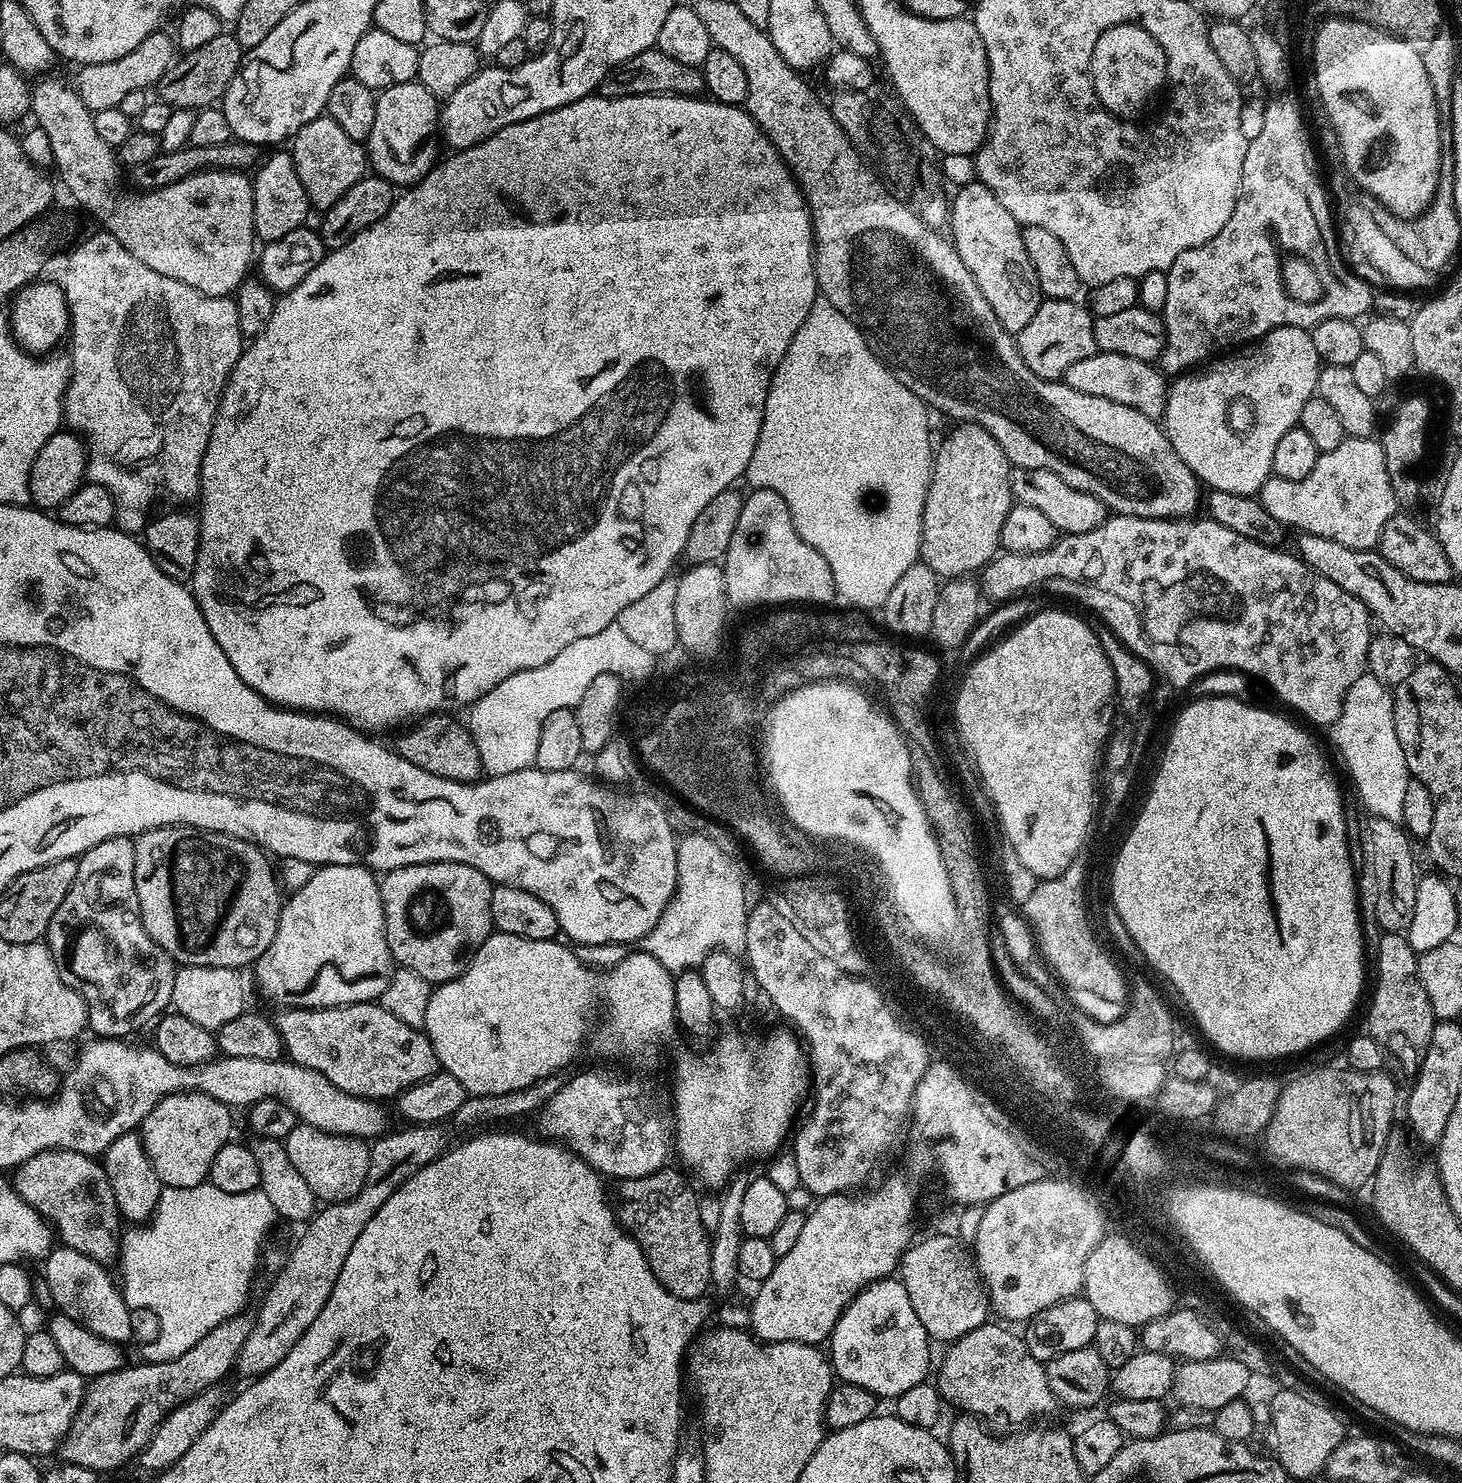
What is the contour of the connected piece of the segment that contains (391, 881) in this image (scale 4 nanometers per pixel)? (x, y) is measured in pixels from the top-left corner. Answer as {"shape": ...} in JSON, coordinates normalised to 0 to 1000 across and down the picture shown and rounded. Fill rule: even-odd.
{"shape":[[[281,583],[262,589],[260,605],[269,648],[289,657],[296,665],[315,658],[323,643],[338,628],[335,616],[337,598],[337,594],[321,583]]]}

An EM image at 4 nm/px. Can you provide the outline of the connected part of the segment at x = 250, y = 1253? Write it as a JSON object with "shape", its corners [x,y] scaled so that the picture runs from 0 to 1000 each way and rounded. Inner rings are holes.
{"shape":[[[138,798],[129,801],[112,801],[103,822],[95,827],[88,827],[84,831],[81,853],[85,857],[83,871],[88,883],[99,882],[107,887],[109,899],[98,909],[98,916],[101,918],[114,918],[127,913],[146,894],[168,884],[172,860],[178,850],[178,841],[190,822],[189,814],[179,803],[168,805],[155,805],[149,800]]]}

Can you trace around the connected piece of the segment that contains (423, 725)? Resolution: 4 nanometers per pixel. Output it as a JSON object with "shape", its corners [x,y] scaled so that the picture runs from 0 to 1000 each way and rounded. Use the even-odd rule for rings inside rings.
{"shape":[[[296,481],[282,488],[278,492],[280,494],[274,499],[273,508],[275,511],[278,511],[278,514],[283,514],[283,517],[294,522],[300,522],[300,525],[325,529],[331,521],[330,511],[327,511],[327,503],[324,503],[324,498],[319,490],[315,486],[314,488],[306,483],[308,482]]]}

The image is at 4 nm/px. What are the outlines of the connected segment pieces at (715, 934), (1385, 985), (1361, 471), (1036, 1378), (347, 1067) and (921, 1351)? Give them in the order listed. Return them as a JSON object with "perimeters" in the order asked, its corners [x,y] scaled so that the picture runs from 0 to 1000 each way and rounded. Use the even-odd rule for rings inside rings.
{"perimeters":[[[[476,561],[474,564],[471,564],[464,567],[462,570],[462,581],[464,581],[464,589],[462,590],[462,604],[460,605],[457,613],[454,617],[457,618],[457,623],[450,622],[451,626],[447,624],[444,628],[446,634],[443,634],[443,642],[450,646],[450,649],[460,657],[463,657],[468,653],[475,653],[482,649],[484,643],[492,640],[501,643],[508,643],[510,638],[510,610],[509,611],[509,596],[506,594],[506,591],[503,589],[503,585],[501,583],[501,580],[486,566],[484,564]],[[468,618],[482,618],[482,623],[471,623]]],[[[947,628],[945,632],[941,637],[941,667],[938,669],[938,678],[936,680],[934,696],[944,703],[951,714],[953,712],[958,717],[959,722],[966,724],[975,713],[978,697],[984,688],[971,661],[970,643],[966,639],[962,630]]],[[[923,294],[913,303],[903,305],[902,312],[899,312],[899,317],[896,317],[896,320],[888,325],[871,320],[862,328],[860,336],[873,353],[879,357],[887,356],[889,360],[902,360],[904,363],[918,365],[918,368],[921,370],[928,370],[930,372],[935,372],[943,367],[948,352],[951,352],[951,349],[956,345],[955,334],[948,317],[946,299],[938,294]]],[[[675,891],[663,897],[661,900],[652,904],[648,907],[648,912],[643,917],[643,929],[639,931],[641,936],[643,937],[644,941],[649,947],[651,947],[654,951],[659,951],[662,953],[667,953],[668,955],[679,955],[681,952],[687,952],[689,949],[689,958],[695,962],[700,962],[702,958],[706,958],[708,955],[711,955],[713,952],[717,952],[720,949],[723,949],[722,941],[717,934],[717,926],[715,920],[702,908],[700,900],[692,898],[692,895],[686,892]]],[[[259,676],[233,677],[231,680],[194,680],[192,683],[192,686],[188,686],[187,690],[189,695],[192,695],[196,714],[200,715],[202,717],[209,719],[212,722],[218,722],[218,724],[220,724],[224,728],[228,730],[233,735],[237,735],[237,738],[248,739],[252,742],[260,743],[263,741],[262,739],[266,739],[266,740],[273,739],[278,734],[283,732],[286,730],[289,730],[291,727],[294,727],[300,722],[300,715],[297,711],[297,705],[293,701],[292,698],[288,694],[278,692],[278,689],[274,689],[273,686],[269,686],[269,684],[267,684],[267,681],[262,680]]],[[[615,862],[599,863],[586,871],[573,889],[568,902],[568,906],[570,926],[577,933],[591,935],[600,943],[614,942],[622,937],[622,935],[628,935],[635,930],[636,903]]]]}

